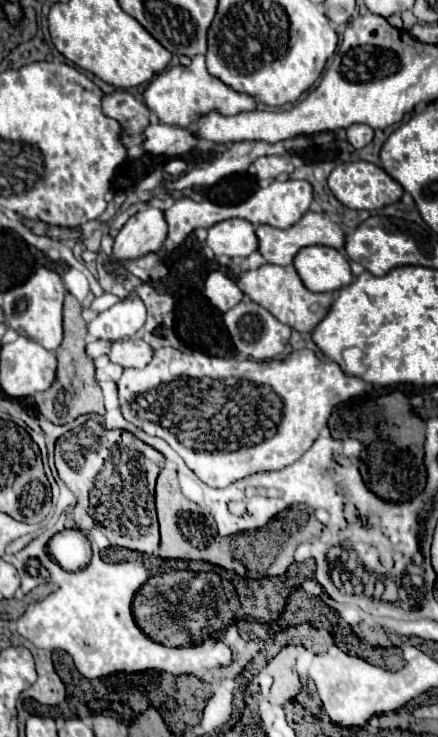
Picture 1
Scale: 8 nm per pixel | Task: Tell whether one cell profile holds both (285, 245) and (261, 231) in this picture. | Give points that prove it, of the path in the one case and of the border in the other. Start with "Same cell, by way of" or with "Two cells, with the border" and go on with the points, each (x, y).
Same cell, by way of (276, 232)

